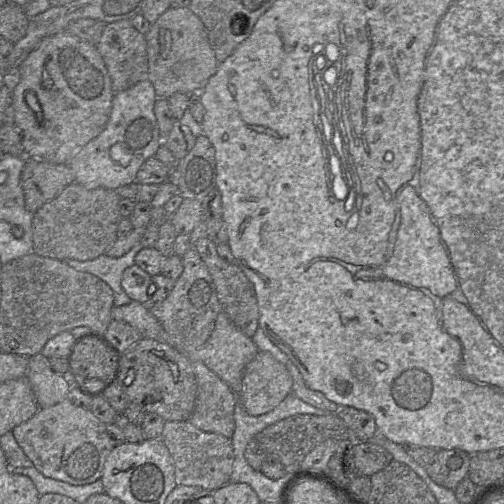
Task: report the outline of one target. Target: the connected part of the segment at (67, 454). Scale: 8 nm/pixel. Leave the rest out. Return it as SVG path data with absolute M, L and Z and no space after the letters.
M68 400L39 408L32 418L11 432L33 467L42 475L75 486L100 480L105 461L114 448L106 432L106 425L91 411L76 407Z

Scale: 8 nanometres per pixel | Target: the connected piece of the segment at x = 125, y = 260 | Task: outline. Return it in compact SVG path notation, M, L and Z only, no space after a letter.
M140 244L135 245L125 255L114 258L105 254L93 260L62 260L73 269L90 273L104 281L113 291L114 306L124 306L132 300L126 294L121 285L122 275L125 269L135 264L135 256L142 249Z

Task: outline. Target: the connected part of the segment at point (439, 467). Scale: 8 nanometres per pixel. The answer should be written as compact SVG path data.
M441 449L426 471L437 484L455 489L468 476L470 454L461 449Z

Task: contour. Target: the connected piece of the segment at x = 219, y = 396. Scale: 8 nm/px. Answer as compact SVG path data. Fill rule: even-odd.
M192 362L192 368L196 377L197 396L189 422L204 432L231 439L235 430L237 394L202 362Z

